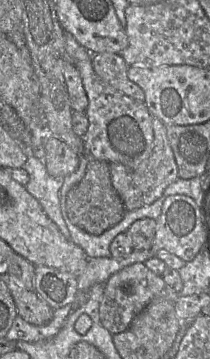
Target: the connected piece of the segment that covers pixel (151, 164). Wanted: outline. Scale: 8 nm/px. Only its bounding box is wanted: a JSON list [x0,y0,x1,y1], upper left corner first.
[109,117,178,212]

